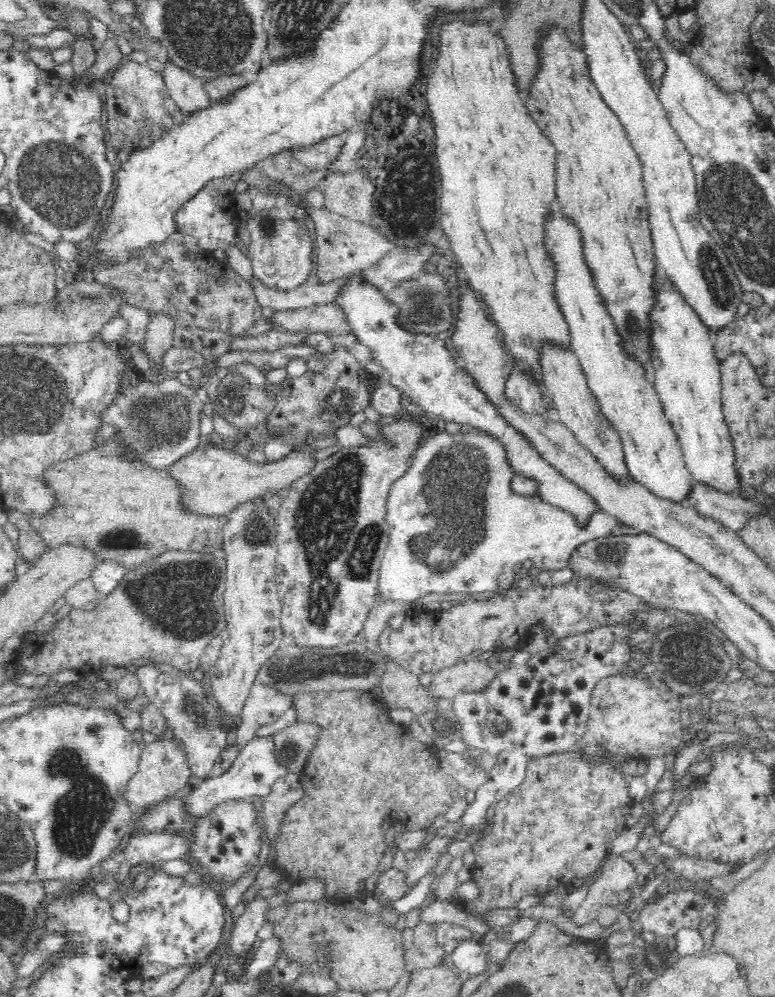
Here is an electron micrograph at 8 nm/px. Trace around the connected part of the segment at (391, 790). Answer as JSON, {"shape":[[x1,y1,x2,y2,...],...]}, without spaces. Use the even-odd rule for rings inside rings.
{"shape":[[346,665,340,667,340,673,343,692,319,691,296,696,294,707,298,711,298,719,320,723,322,734,302,771,301,781,304,788,308,789,308,794,304,800,286,810,281,823,275,866,295,883,310,877,318,878,324,882,327,896,356,894,358,897,358,891,372,878,377,859,385,848,381,834,383,823,390,817,400,817,408,818,414,824,430,824,458,800,458,786,453,777,450,781,450,775,442,771,440,766,428,766,430,762,438,764,439,758,416,742,408,729,393,723,386,706,376,704,369,693,344,691],[422,750,428,752,428,756,422,758]]}

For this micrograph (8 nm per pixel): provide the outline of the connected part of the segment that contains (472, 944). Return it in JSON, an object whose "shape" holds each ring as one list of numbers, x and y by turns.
{"shape":[[478,939,458,941,456,948,445,954,444,959,472,976,482,973,489,965,488,954,480,947]]}

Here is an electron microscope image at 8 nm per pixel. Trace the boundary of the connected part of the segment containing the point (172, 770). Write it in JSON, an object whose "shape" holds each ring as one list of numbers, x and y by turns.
{"shape":[[176,739,158,740,146,743,140,758,139,768,132,778,128,779,125,786,124,796,133,808,156,802,164,795,169,795,175,791,184,782,188,782,188,778,193,776,181,744]]}

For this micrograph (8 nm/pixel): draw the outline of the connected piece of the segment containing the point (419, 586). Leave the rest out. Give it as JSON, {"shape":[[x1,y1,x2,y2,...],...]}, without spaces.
{"shape":[[441,427,438,433,425,438,422,444,413,450,413,460,410,462,410,466,400,475,400,478,391,482,387,492,385,509,390,540,385,548,384,558,379,568,375,603,398,602,404,608,414,602,426,606,427,603,432,601,440,604,443,601,448,601,457,606,458,603,467,600,488,600,492,590,500,588,500,586,508,586,514,580,514,568,518,564,530,560,530,562,534,562,534,566,538,570,560,570,560,568,567,566,570,554,580,543,599,537,600,534,606,534,609,530,612,530,614,525,618,524,617,518,612,514,608,514,602,507,596,506,584,521,580,521,574,513,545,501,541,497,529,497,528,495,518,493,512,487,512,482,514,482,517,474,516,467,512,465,512,461,508,457,508,447,504,445,504,441,500,437,496,437,496,435,486,429,475,428,472,432,458,431,456,434,452,434,452,430,445,430]]}

